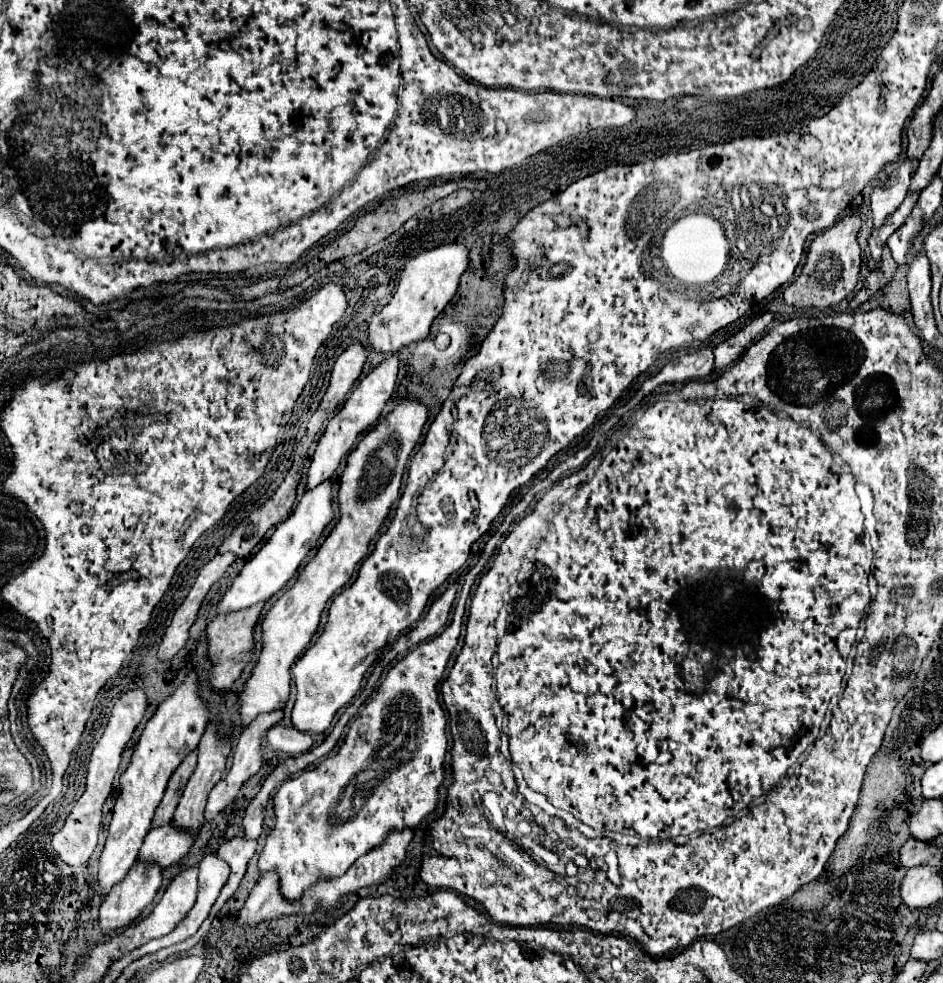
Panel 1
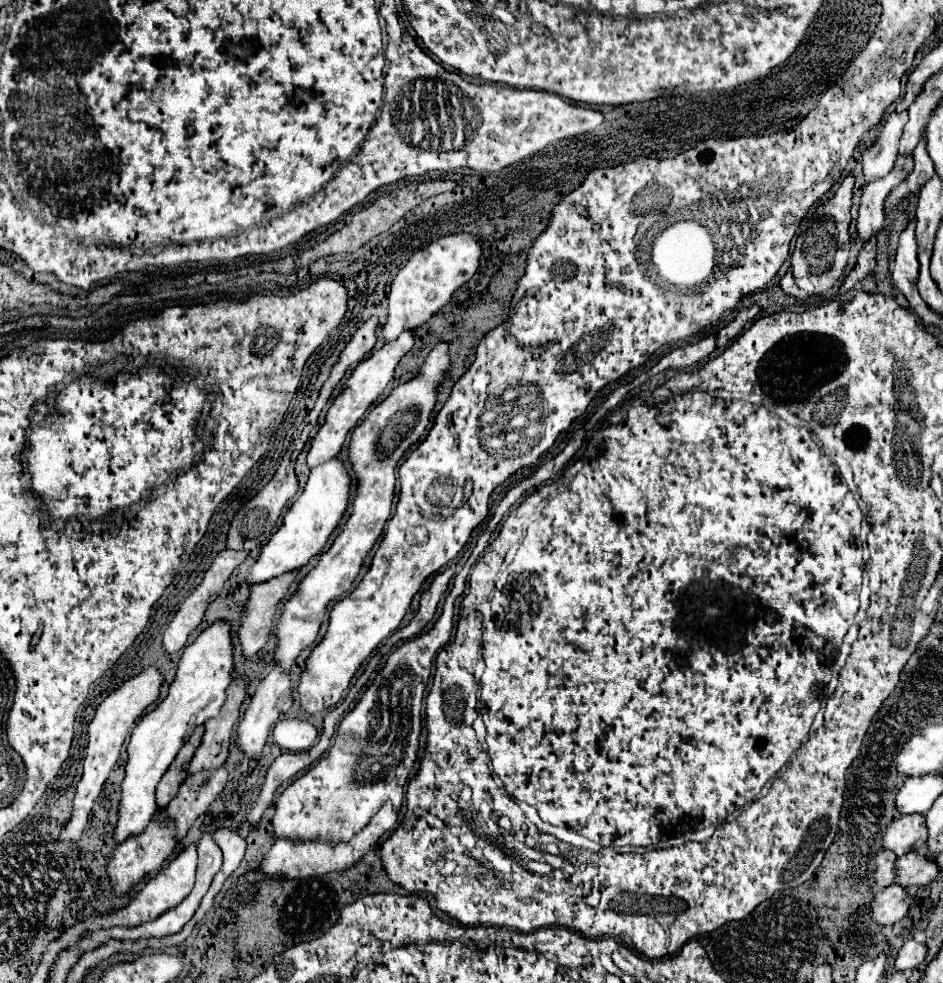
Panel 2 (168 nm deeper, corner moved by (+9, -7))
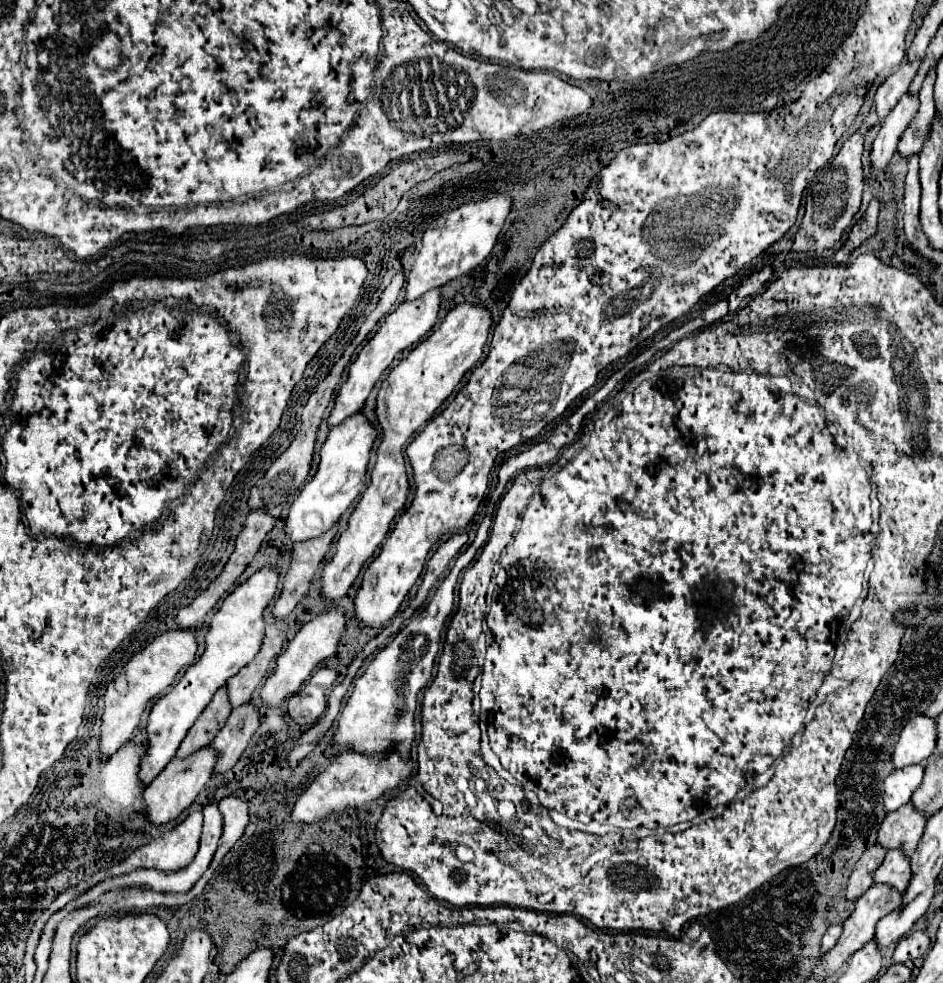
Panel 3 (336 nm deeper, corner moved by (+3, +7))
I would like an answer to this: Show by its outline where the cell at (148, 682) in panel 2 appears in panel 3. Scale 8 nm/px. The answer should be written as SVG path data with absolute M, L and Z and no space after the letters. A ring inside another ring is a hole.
M180 629L166 631L156 641L152 641L146 649L134 655L126 663L124 671L118 677L114 677L112 683L106 685L104 713L100 725L100 749L98 749L102 763L108 761L132 737L132 731L138 727L146 703L156 695L160 695L166 687L170 687L182 667L194 663L196 649L198 645L192 631L180 631Z

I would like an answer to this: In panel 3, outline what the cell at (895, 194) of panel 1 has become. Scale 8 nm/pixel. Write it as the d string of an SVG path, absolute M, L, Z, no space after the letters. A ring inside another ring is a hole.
M904 61L876 91L874 95L874 103L876 103L876 113L880 123L890 115L890 111L898 105L900 97L904 97L908 93L908 87L916 75L916 65Z

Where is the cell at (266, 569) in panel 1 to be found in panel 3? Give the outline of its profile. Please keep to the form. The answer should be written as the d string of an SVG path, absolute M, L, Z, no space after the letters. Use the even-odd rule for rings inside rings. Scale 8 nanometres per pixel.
M362 413L346 419L338 429L332 429L328 439L320 449L318 471L310 483L304 485L300 495L290 505L290 513L284 525L288 541L302 543L324 535L334 523L344 515L344 511L358 499L366 481L366 467L370 459L370 449L374 445L376 431Z

